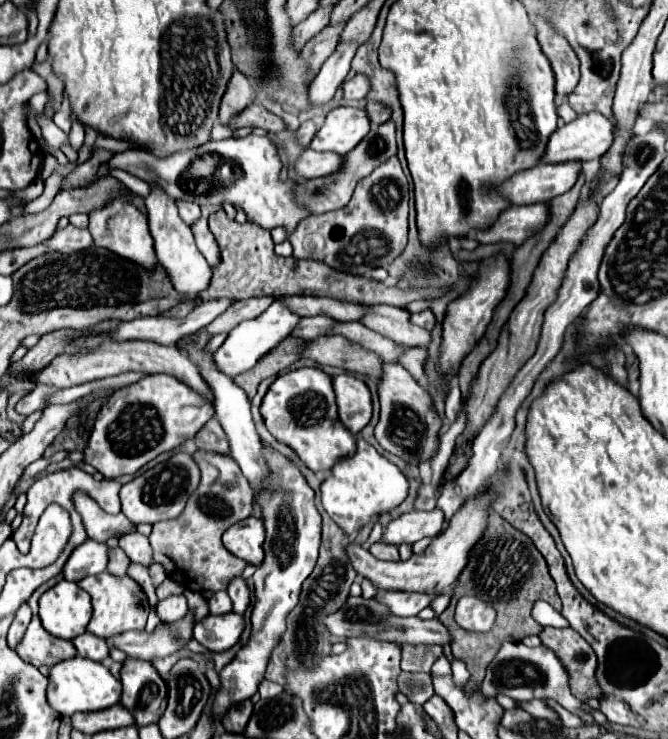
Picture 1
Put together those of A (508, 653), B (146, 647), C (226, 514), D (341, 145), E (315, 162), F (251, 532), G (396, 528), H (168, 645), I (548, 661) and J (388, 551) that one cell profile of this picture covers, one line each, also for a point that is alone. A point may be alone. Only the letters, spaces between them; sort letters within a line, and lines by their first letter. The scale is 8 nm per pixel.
A I
B H
C
D
E
F
G
J

